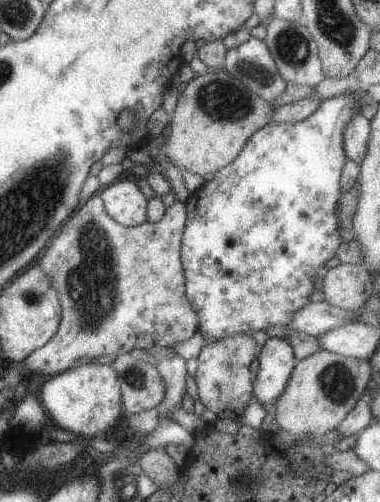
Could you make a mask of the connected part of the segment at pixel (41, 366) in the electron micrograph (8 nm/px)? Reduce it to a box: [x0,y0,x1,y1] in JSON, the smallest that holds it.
[23,192,199,378]

